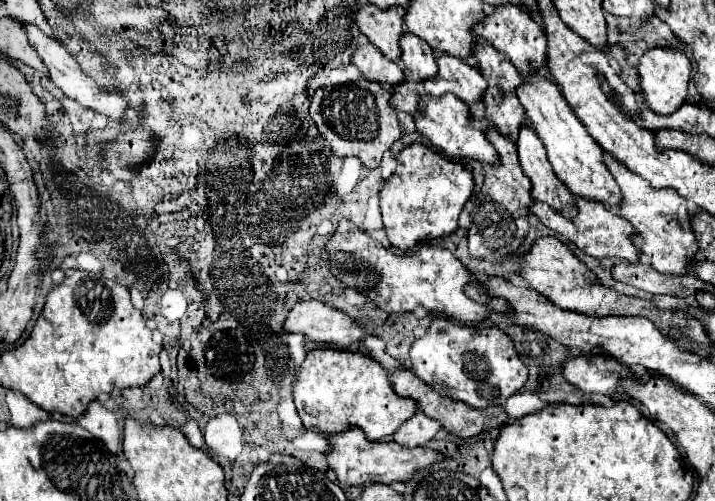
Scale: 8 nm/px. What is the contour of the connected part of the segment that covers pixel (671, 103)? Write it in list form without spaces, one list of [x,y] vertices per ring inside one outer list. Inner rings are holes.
[[[651,49],[639,61],[641,91],[645,93],[645,105],[657,115],[671,115],[687,101],[687,85],[691,79],[691,63],[687,55],[679,49]]]

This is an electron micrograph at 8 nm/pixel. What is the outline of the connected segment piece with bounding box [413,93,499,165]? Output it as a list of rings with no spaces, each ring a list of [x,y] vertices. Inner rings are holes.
[[[447,93],[443,97],[431,97],[425,95],[421,99],[421,115],[413,115],[417,131],[427,137],[437,149],[441,149],[441,153],[449,155],[449,157],[461,157],[461,159],[475,159],[487,165],[499,165],[499,157],[495,147],[487,141],[485,131],[475,129],[471,125],[471,109],[467,103],[463,103],[461,99],[457,99],[455,95]]]

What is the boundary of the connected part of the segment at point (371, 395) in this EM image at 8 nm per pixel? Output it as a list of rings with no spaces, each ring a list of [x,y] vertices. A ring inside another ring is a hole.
[[[313,349],[307,353],[297,375],[295,405],[307,429],[313,427],[325,435],[335,435],[359,427],[369,441],[391,437],[417,411],[413,399],[395,393],[387,369],[369,355],[347,349]]]

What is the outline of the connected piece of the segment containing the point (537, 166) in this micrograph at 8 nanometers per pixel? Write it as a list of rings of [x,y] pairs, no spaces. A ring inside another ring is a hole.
[[[523,125],[519,131],[517,149],[523,173],[533,183],[533,201],[543,201],[551,205],[553,211],[561,211],[561,215],[575,211],[575,195],[551,171],[551,163],[541,139],[527,125]]]

